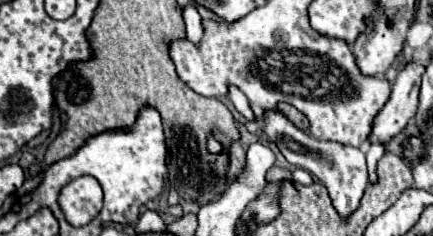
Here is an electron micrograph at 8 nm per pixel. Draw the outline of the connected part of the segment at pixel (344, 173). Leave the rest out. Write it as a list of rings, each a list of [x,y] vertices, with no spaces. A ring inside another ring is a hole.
[[[266,109],[264,117],[264,133],[268,141],[276,143],[276,147],[282,151],[282,155],[296,167],[308,169],[312,175],[316,175],[328,189],[332,203],[340,215],[348,217],[360,203],[360,195],[364,195],[364,187],[368,185],[368,171],[366,171],[366,157],[364,151],[358,147],[334,143],[334,141],[318,141],[304,131],[300,131],[284,113],[278,109]]]

